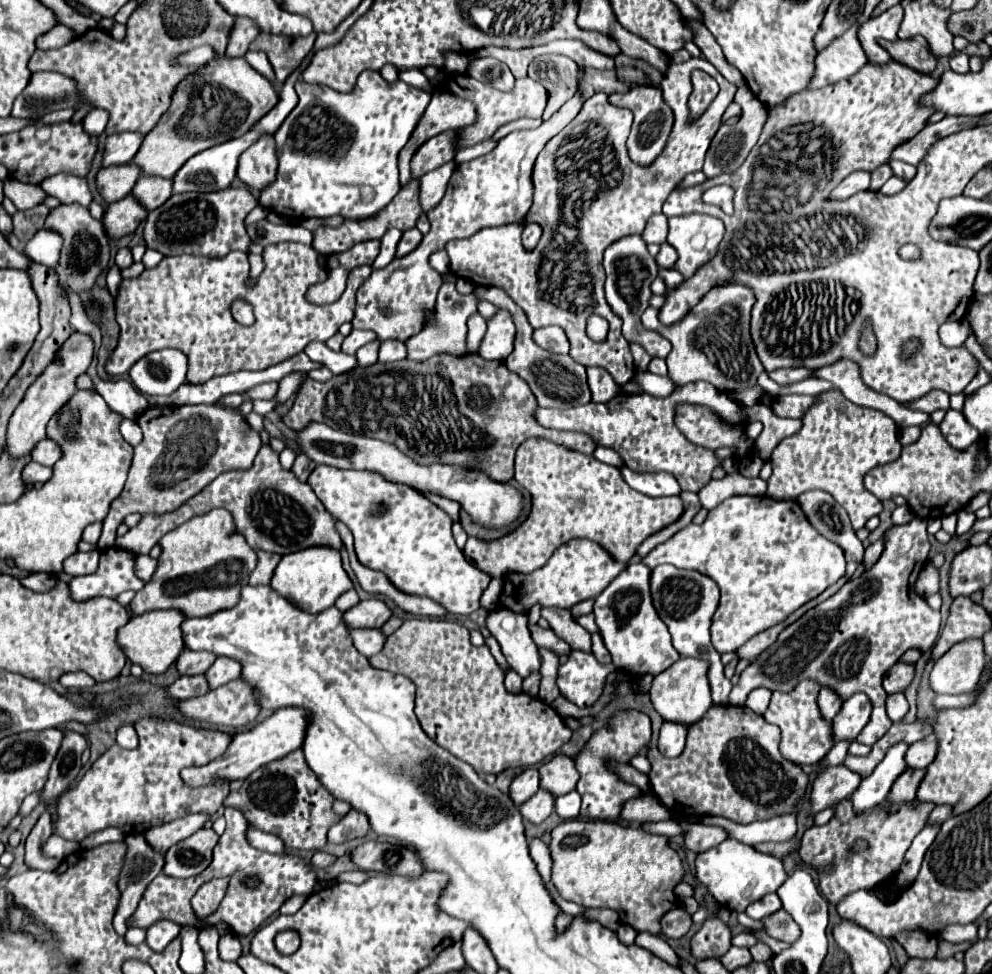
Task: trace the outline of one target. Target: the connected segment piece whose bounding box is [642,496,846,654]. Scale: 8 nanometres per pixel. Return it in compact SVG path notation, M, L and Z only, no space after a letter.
M732 496L708 512L704 524L690 524L676 532L668 542L656 546L642 560L648 568L672 564L676 568L700 570L720 588L720 604L712 620L712 644L722 652L734 652L754 634L784 622L794 610L822 594L846 572L844 552L838 544L826 540L806 518L796 500L774 500L768 496Z

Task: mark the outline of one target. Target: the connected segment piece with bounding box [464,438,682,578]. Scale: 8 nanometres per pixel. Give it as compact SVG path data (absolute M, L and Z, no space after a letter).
M530 438L520 444L514 478L532 496L528 520L512 534L494 542L468 538L464 548L466 558L490 578L502 578L510 572L534 572L570 538L590 538L606 548L614 560L628 562L648 536L670 526L682 514L682 500L678 496L644 496L624 482L618 468L544 438Z

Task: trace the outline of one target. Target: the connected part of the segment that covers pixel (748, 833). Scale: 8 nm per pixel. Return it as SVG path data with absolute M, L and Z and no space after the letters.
M788 812L782 814L780 818L770 818L770 820L762 820L762 822L754 822L754 824L734 824L730 820L722 820L716 816L708 816L708 820L704 820L706 824L716 824L722 826L724 830L728 830L728 834L740 842L746 844L756 844L756 842L786 842L790 840L790 836L796 834L796 812Z

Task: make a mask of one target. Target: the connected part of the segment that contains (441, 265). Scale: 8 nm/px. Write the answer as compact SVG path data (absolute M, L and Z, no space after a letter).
M444 250L436 252L436 254L430 256L430 258L432 258L432 260L430 260L430 262L432 262L432 268L438 270L440 274L446 274L446 272L450 270L450 268L448 268L448 254L446 254Z

